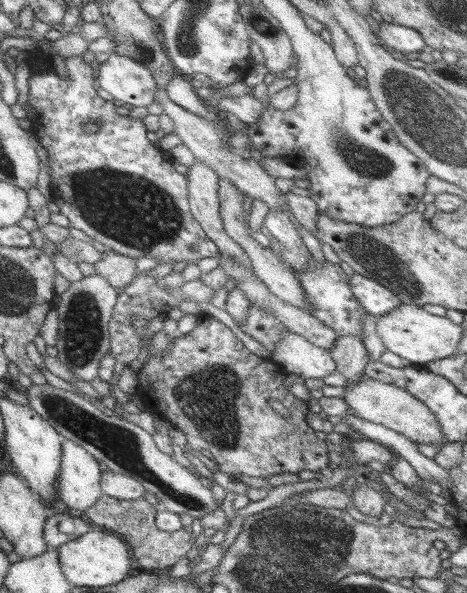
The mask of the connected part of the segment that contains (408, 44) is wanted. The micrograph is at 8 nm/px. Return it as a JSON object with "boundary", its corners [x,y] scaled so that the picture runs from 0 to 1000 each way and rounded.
{"boundary":[[[816,39],[803,61],[820,81],[850,84],[863,91],[874,88],[901,88],[914,74],[906,61],[891,51],[833,39]]]}

